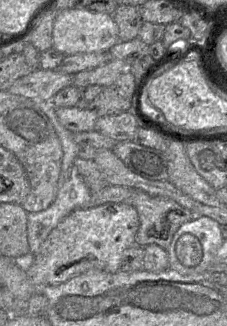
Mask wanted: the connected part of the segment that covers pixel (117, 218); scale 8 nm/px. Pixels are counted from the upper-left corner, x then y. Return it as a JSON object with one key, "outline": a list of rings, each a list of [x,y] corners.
{"outline":[[[131,203],[75,210],[49,234],[26,273],[39,286],[59,285],[90,269],[115,273],[120,270],[123,253],[135,245],[138,228],[138,212]]]}

